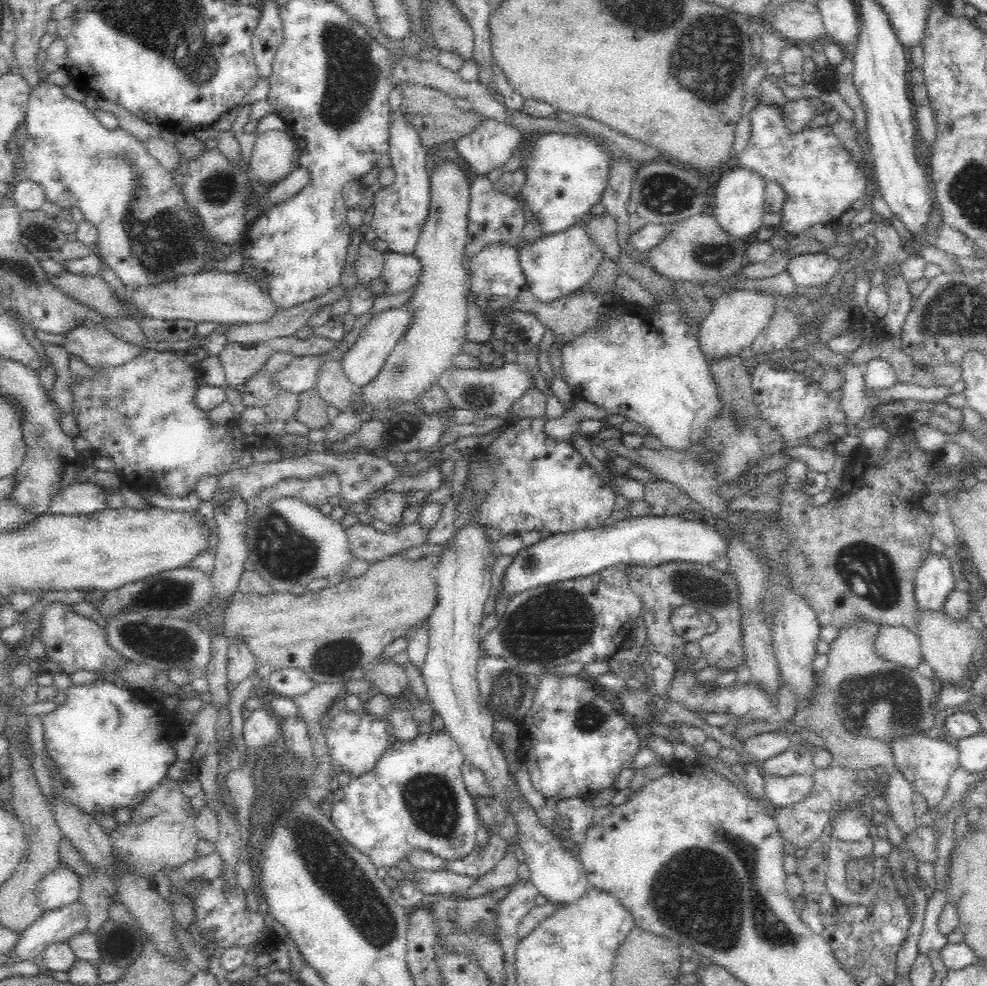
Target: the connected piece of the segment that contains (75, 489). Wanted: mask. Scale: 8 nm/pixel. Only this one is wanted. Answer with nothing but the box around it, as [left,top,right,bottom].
[48,481,107,515]

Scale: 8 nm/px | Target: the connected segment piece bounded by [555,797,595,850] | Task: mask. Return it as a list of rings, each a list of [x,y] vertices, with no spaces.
[[[572,797],[557,800],[555,812],[558,823],[562,821],[568,823],[570,838],[575,842],[575,850],[586,838],[594,810],[592,798]]]

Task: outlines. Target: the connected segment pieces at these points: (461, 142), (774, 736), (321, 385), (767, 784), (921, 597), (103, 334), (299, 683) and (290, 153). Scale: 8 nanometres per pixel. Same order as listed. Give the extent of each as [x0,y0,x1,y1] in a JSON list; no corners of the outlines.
[[454,118,522,177],[743,731,790,761],[316,361,356,413],[762,773,814,807],[914,551,956,610],[62,325,143,368],[267,667,315,698],[251,128,294,187]]

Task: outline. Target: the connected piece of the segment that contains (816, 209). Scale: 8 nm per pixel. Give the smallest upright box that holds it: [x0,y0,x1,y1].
[735,103,869,236]

